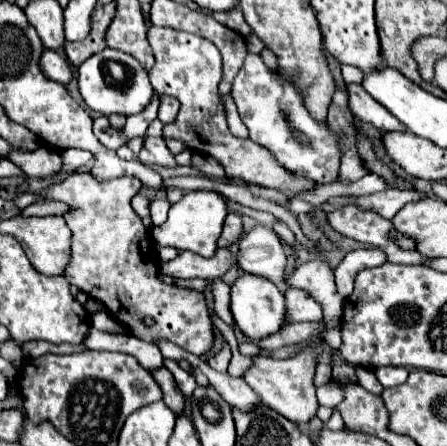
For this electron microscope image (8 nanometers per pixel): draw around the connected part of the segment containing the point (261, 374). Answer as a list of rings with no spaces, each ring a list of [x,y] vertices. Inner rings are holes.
[[[318,346],[306,348],[304,352],[296,354],[294,358],[286,360],[274,360],[268,356],[254,356],[254,366],[244,374],[250,388],[262,398],[266,406],[276,410],[278,414],[286,416],[298,426],[308,424],[316,412],[318,412],[318,400],[316,400],[316,386],[314,386],[314,372],[316,372],[316,356]]]

